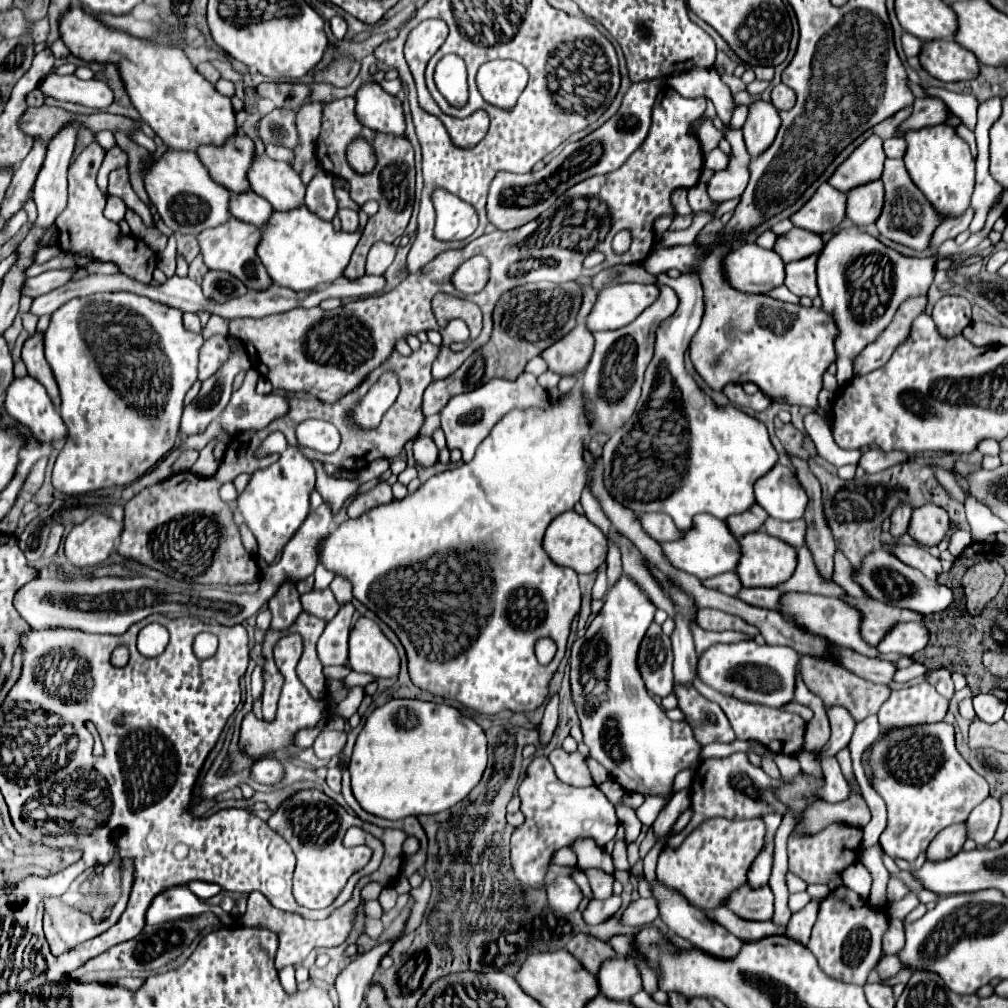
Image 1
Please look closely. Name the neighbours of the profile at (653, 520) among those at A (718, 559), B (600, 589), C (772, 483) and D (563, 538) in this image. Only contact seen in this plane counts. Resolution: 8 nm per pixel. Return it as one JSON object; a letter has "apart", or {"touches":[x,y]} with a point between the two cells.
{"A":{"touches":[673,540]},"B":"apart","C":"apart","D":"apart"}

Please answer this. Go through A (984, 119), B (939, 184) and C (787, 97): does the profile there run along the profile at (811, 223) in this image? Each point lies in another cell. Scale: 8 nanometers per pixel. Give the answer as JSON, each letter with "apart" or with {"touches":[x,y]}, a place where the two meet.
{"A":"apart","B":"apart","C":"apart"}

